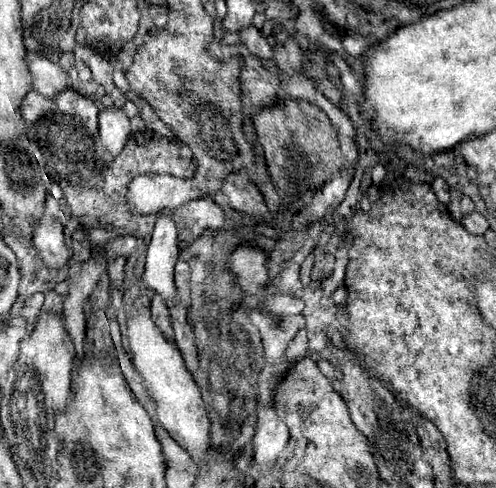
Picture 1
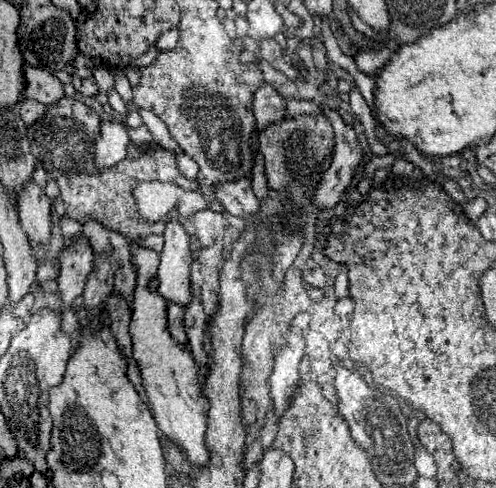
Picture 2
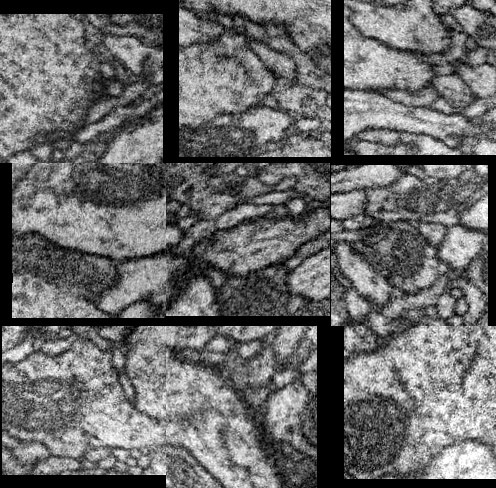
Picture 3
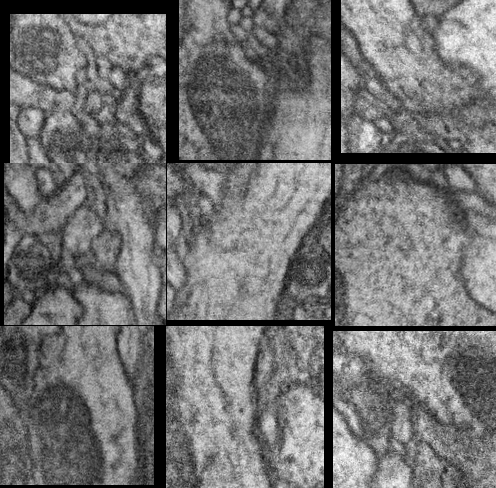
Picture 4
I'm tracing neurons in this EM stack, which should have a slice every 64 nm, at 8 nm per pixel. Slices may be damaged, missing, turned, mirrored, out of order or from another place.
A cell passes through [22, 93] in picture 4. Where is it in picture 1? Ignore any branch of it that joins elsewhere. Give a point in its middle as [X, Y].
[46, 77]

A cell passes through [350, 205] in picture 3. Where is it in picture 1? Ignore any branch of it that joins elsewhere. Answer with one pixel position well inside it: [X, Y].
[49, 245]

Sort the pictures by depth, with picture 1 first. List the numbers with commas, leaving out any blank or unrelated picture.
1, 2, 3, 4

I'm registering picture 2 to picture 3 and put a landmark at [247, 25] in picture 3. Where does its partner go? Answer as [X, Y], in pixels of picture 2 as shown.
[257, 438]

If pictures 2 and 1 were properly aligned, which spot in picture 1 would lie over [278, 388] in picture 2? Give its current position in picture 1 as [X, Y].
[271, 365]

